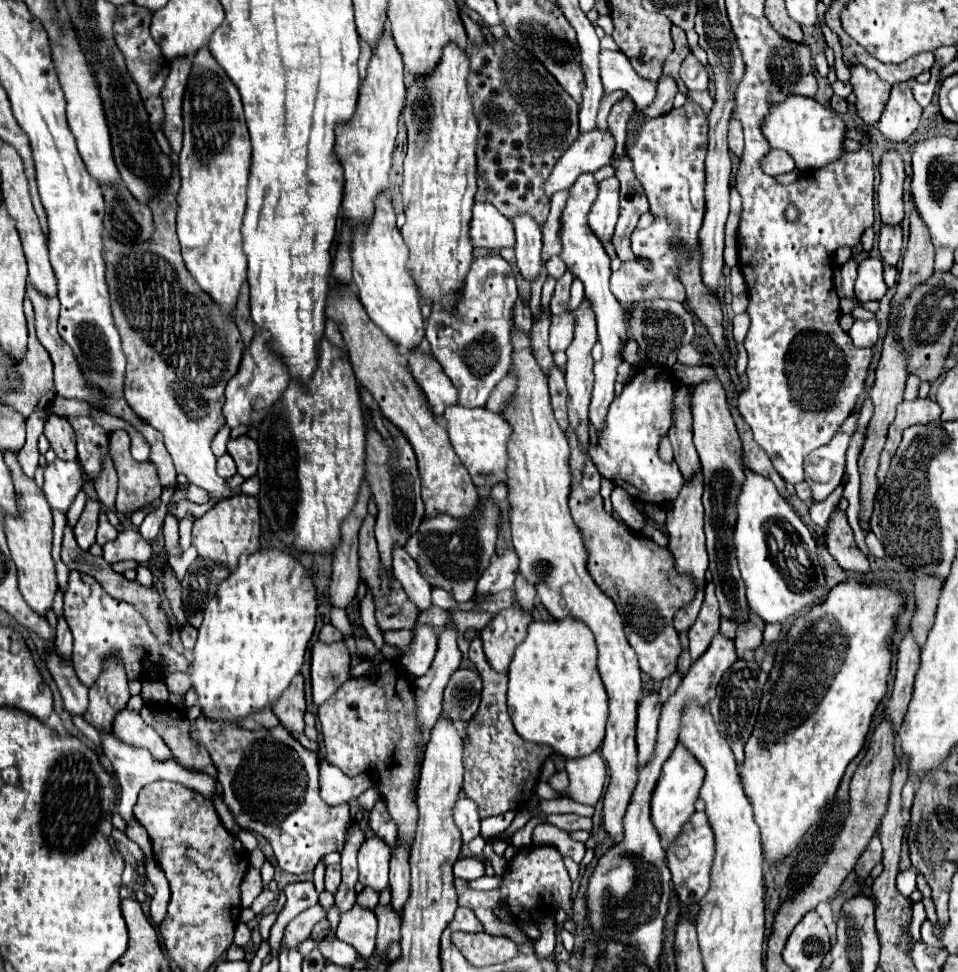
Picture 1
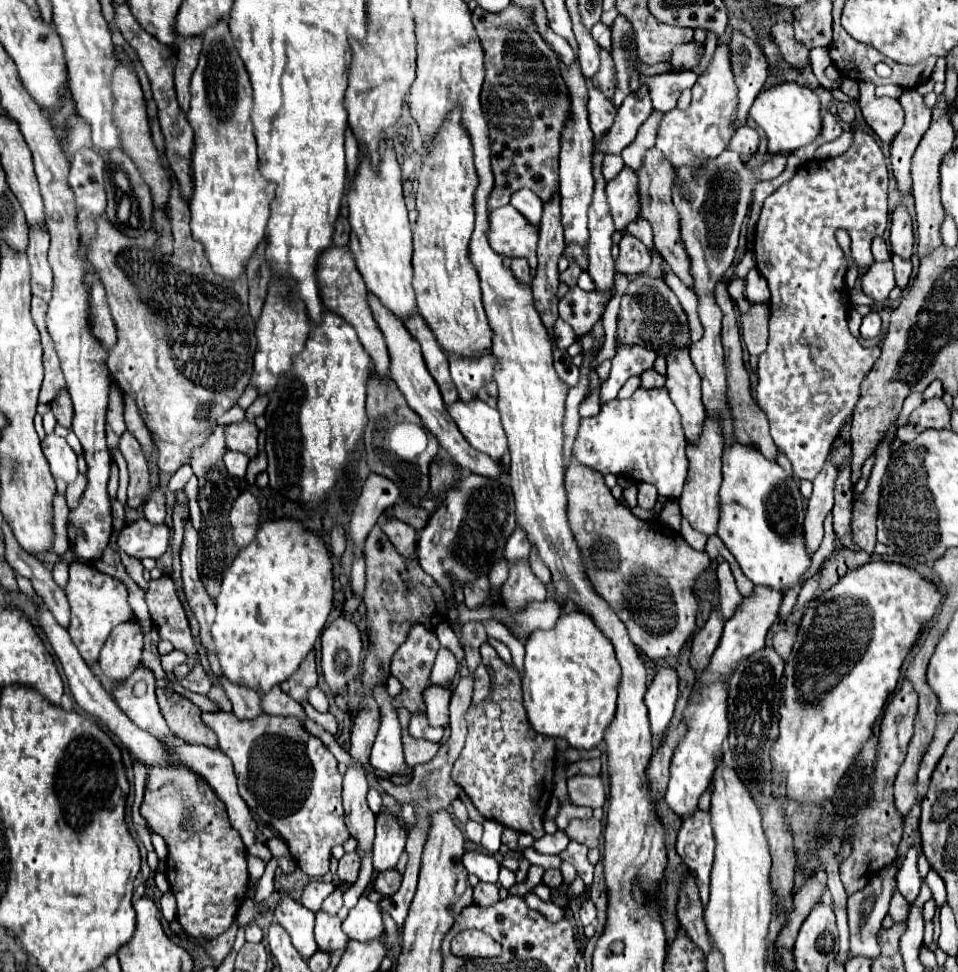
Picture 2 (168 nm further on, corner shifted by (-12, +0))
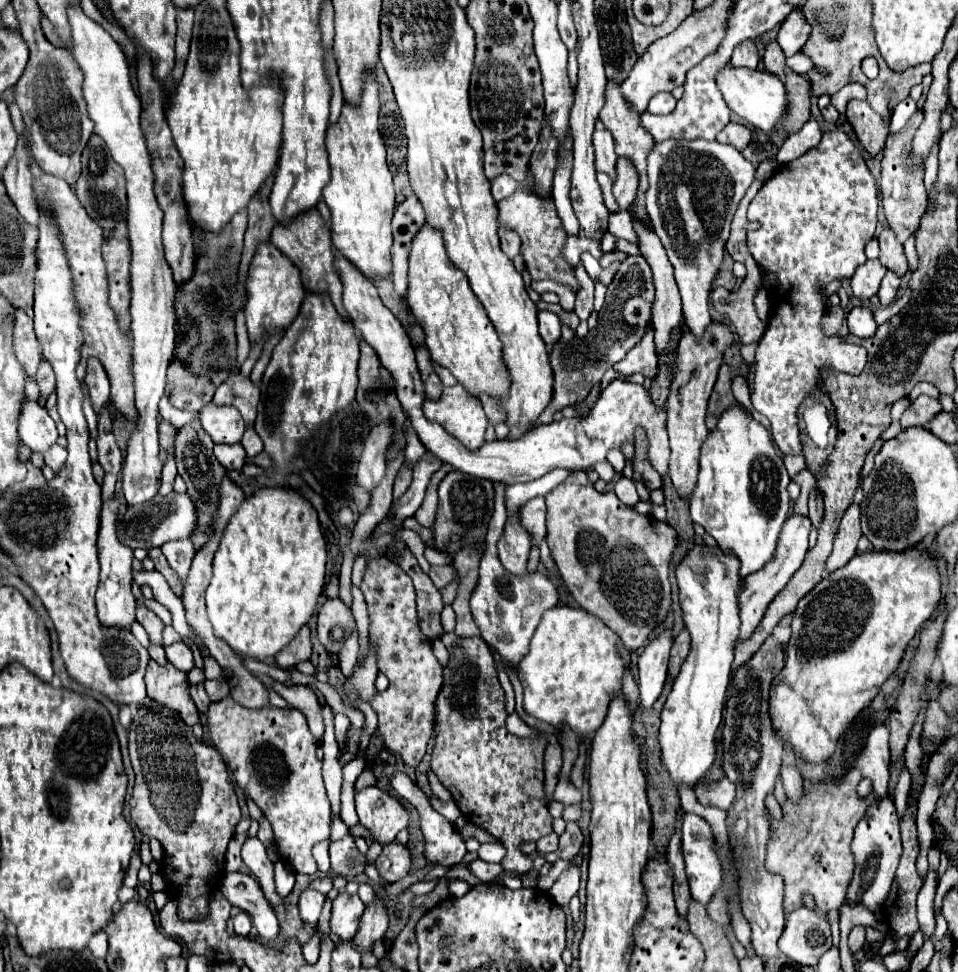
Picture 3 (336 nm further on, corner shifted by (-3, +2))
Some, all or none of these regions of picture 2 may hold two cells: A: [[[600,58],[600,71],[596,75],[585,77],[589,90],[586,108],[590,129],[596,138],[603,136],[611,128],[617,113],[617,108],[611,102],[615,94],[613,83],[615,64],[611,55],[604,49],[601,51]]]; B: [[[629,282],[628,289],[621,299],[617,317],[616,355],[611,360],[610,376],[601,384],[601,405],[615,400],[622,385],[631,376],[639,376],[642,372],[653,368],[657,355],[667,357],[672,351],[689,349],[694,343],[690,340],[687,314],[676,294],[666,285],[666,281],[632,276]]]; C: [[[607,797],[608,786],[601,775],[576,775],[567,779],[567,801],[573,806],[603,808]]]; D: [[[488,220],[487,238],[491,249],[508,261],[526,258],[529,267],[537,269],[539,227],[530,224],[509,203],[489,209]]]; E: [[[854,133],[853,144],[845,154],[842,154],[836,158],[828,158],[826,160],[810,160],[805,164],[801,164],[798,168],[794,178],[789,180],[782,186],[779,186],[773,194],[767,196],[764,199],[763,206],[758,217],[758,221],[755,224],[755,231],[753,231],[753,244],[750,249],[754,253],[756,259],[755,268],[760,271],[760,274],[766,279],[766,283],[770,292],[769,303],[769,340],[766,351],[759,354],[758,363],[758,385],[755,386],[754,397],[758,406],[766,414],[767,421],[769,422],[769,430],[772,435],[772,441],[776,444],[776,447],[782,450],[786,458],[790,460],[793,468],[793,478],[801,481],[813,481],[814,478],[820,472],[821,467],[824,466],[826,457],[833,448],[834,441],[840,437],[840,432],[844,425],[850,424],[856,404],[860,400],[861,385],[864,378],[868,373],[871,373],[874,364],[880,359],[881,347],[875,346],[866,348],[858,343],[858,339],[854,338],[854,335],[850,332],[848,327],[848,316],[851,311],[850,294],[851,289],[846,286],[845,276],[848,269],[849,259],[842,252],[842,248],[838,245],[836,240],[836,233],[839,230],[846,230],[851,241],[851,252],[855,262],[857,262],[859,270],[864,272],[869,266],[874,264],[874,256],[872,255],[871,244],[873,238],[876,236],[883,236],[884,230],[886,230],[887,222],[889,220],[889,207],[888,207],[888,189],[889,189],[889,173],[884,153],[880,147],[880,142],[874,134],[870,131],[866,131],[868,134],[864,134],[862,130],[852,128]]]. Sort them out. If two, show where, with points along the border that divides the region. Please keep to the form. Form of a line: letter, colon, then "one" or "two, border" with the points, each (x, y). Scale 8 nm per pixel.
A: two, border (590, 76), (592, 82), (610, 99)
B: two, border (617, 343), (626, 342), (628, 344), (643, 345), (652, 349), (657, 354)
C: one
D: one
E: one

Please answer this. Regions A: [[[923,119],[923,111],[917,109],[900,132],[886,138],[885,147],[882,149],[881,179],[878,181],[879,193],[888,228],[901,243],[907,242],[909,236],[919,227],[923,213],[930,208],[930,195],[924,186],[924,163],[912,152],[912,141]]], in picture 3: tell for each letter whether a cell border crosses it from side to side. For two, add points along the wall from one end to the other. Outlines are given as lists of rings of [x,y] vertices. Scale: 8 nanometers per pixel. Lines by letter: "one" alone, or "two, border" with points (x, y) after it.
A: one

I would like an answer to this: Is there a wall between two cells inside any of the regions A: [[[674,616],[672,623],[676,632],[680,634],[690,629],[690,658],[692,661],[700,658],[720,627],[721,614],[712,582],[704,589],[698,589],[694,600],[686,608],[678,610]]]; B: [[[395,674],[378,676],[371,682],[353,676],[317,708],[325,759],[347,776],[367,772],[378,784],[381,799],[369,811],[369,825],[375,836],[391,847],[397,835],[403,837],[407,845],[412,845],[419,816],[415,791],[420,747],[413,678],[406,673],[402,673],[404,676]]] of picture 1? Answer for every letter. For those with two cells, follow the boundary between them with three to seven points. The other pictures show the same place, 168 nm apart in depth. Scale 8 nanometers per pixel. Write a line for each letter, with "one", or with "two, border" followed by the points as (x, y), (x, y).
A: two, border (705, 588), (699, 612), (690, 628)
B: two, border (381, 798), (389, 816), (395, 822), (399, 834)

